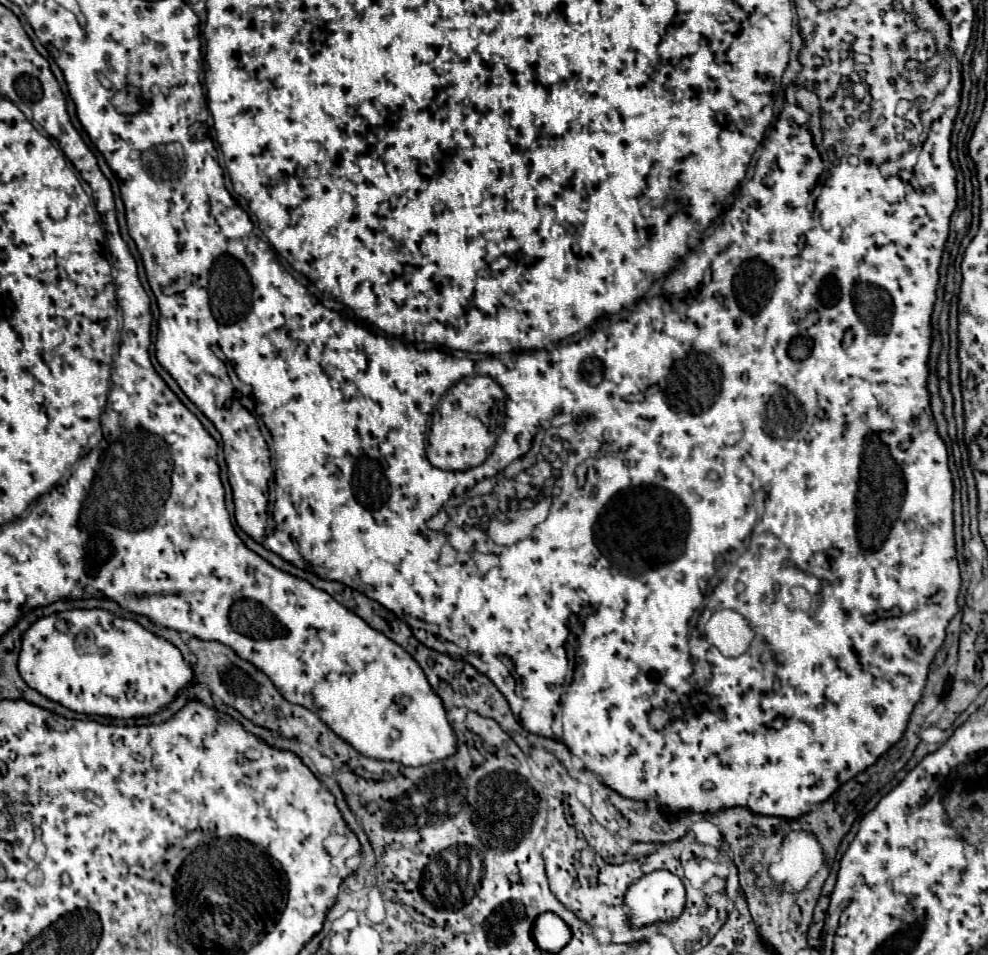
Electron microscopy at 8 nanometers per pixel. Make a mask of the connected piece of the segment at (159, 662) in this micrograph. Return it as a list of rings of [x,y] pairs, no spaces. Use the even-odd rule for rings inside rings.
[[[73,609],[43,617],[33,623],[23,635],[19,673],[31,689],[39,691],[51,701],[57,701],[77,713],[101,715],[111,719],[139,719],[155,715],[165,709],[181,689],[195,683],[193,669],[185,663],[181,651],[175,645],[151,635],[135,621],[115,617],[103,609]],[[57,621],[63,621],[67,625],[67,631],[59,631],[55,625]]]

